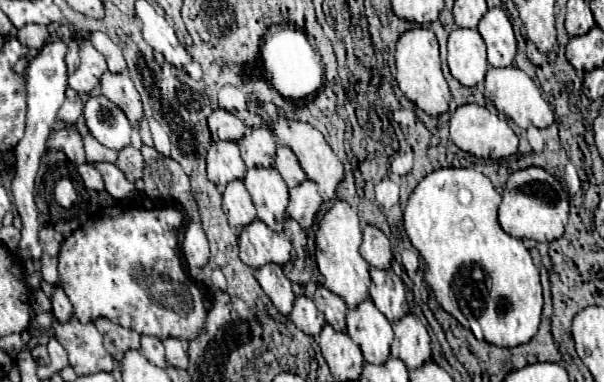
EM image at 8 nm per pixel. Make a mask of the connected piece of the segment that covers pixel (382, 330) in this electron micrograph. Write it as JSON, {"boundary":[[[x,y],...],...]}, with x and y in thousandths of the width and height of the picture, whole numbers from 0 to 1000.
{"boundary":[[[601,785],[575,817],[575,869],[594,901],[601,937],[618,953],[637,948],[651,890],[647,843],[624,812],[618,785]]]}

